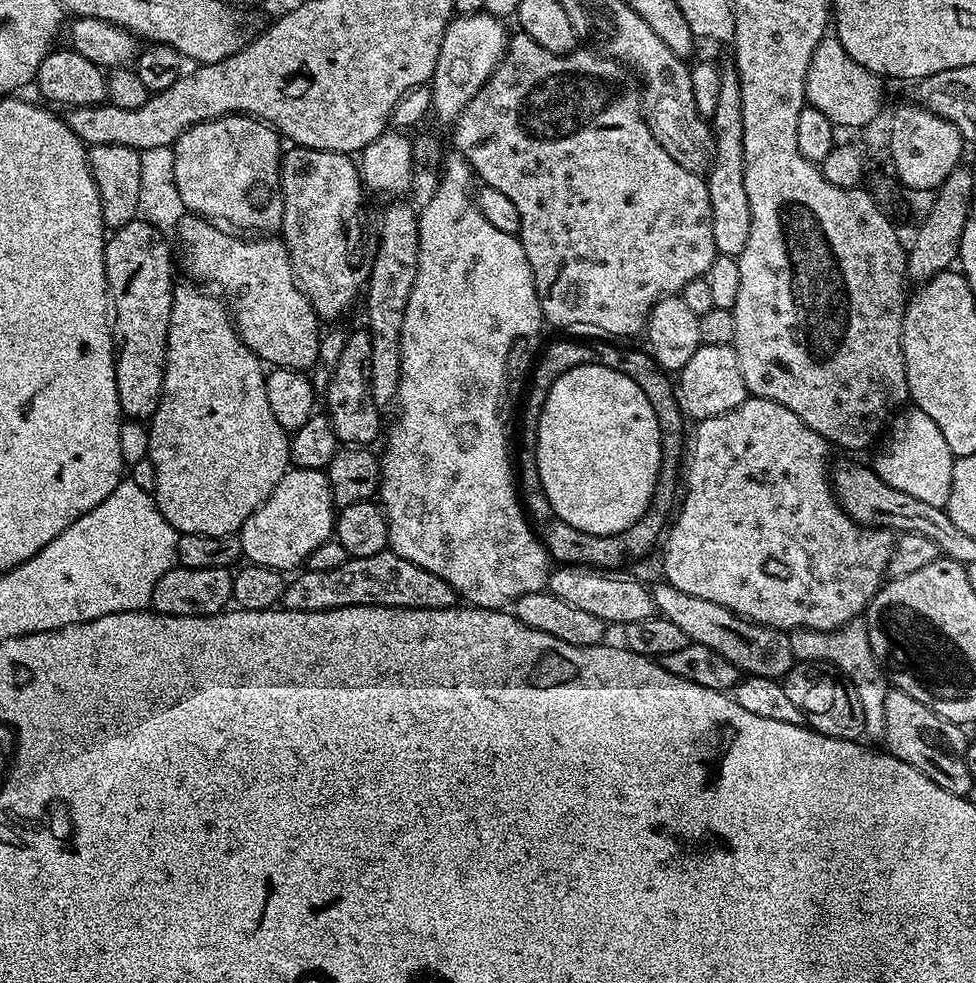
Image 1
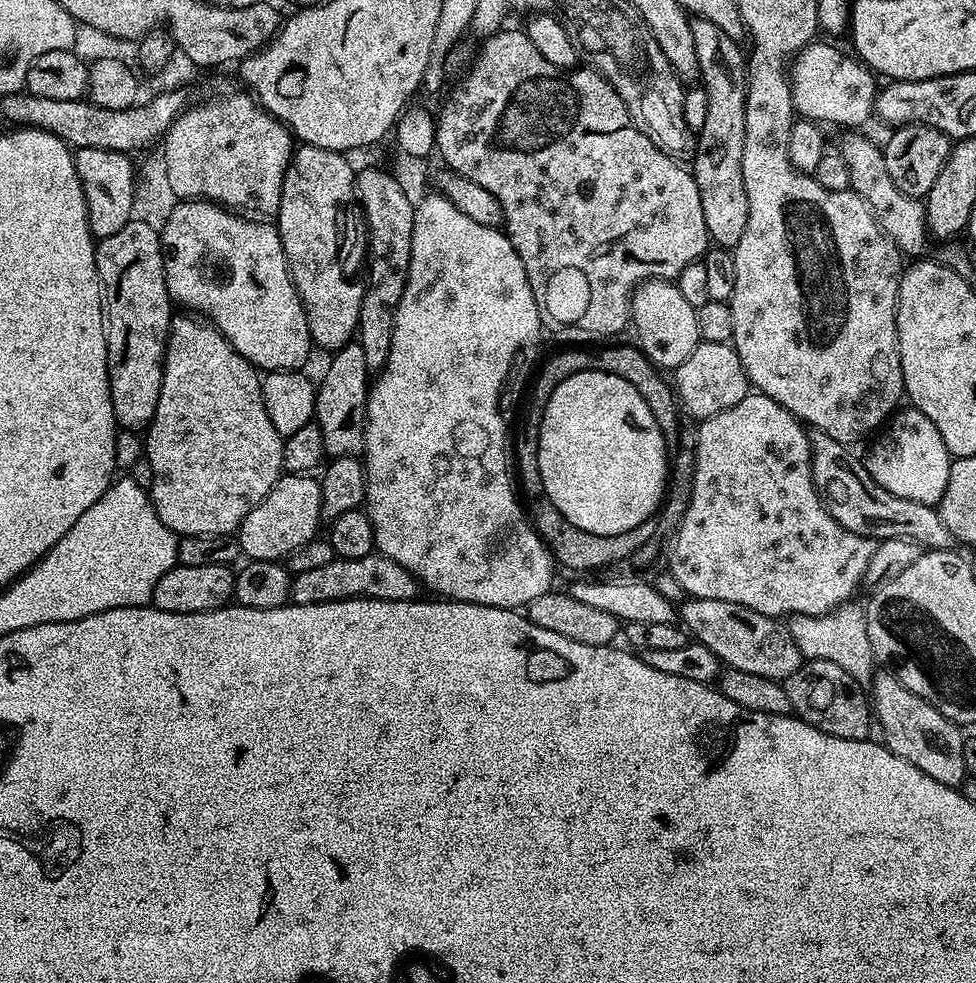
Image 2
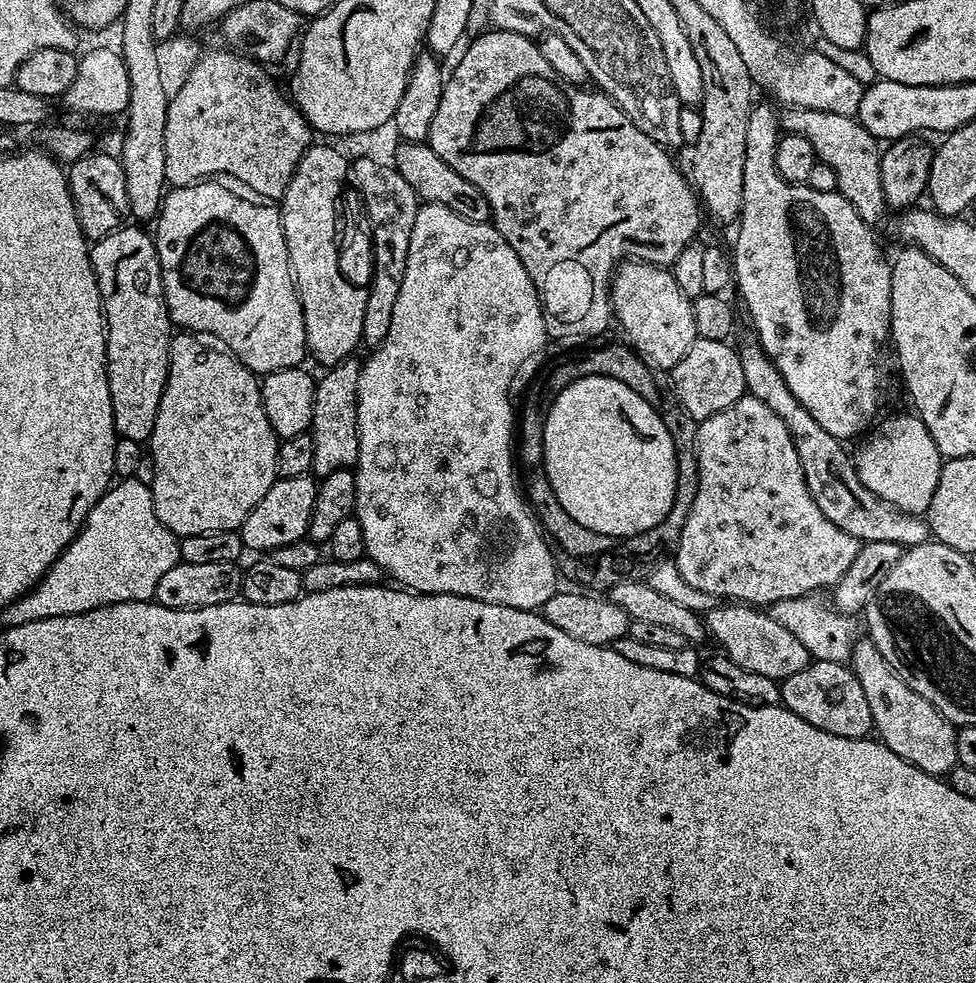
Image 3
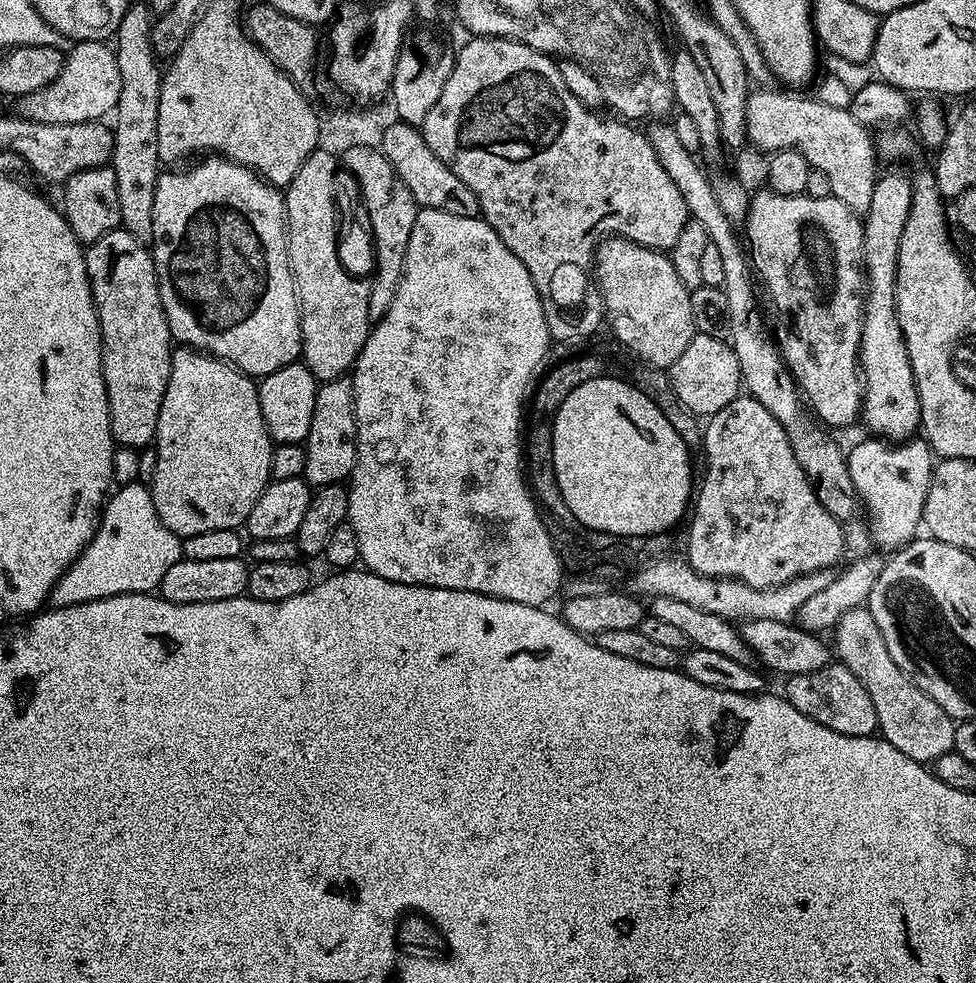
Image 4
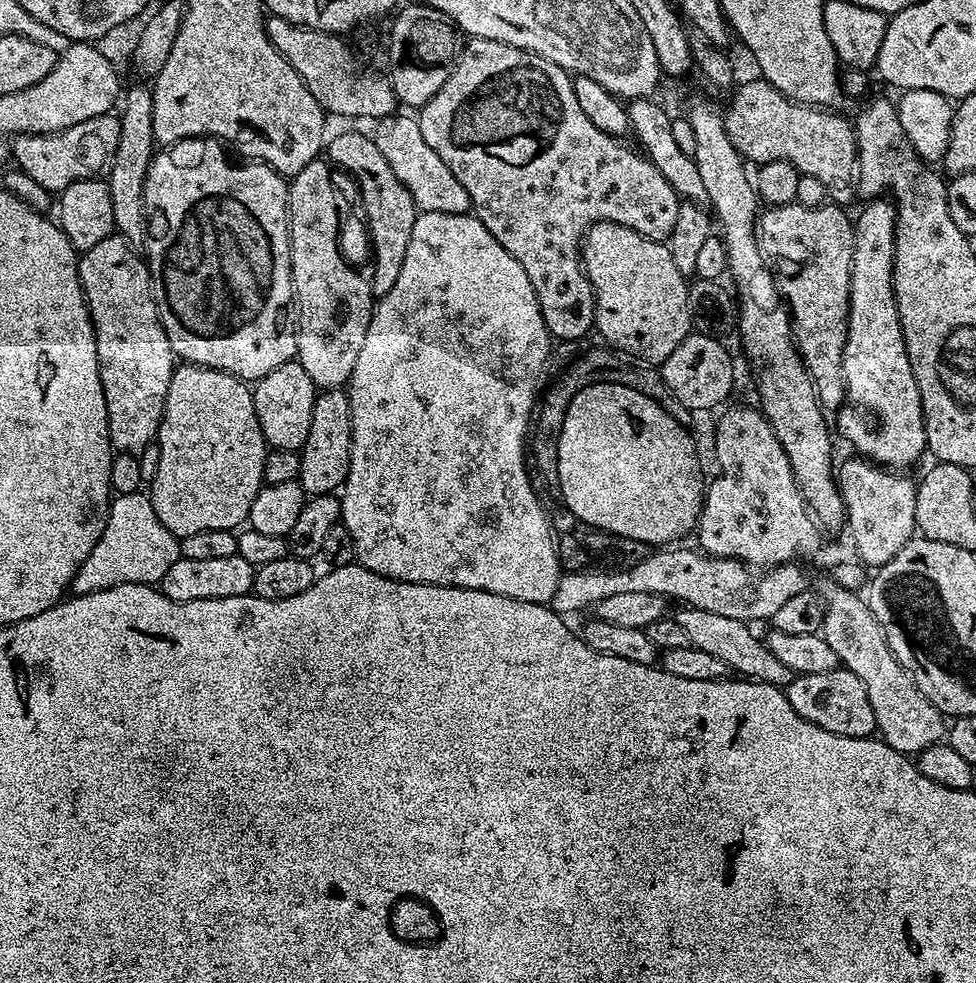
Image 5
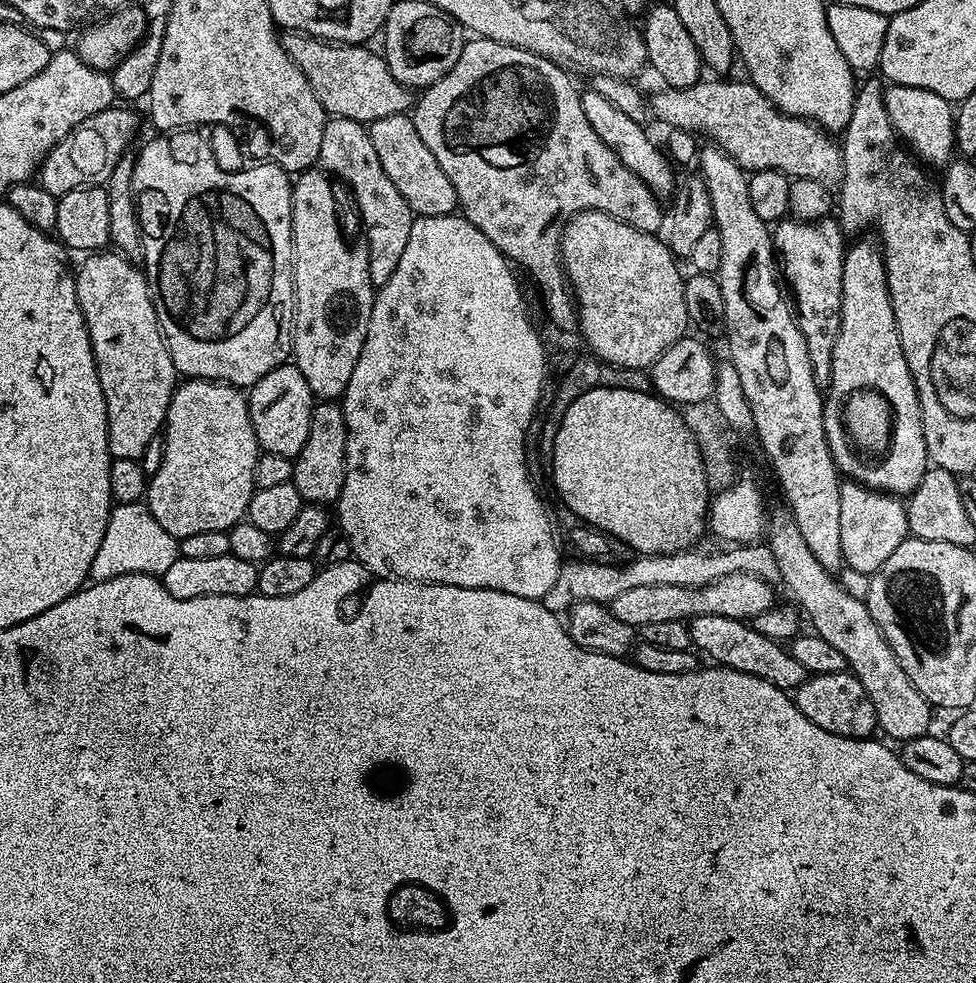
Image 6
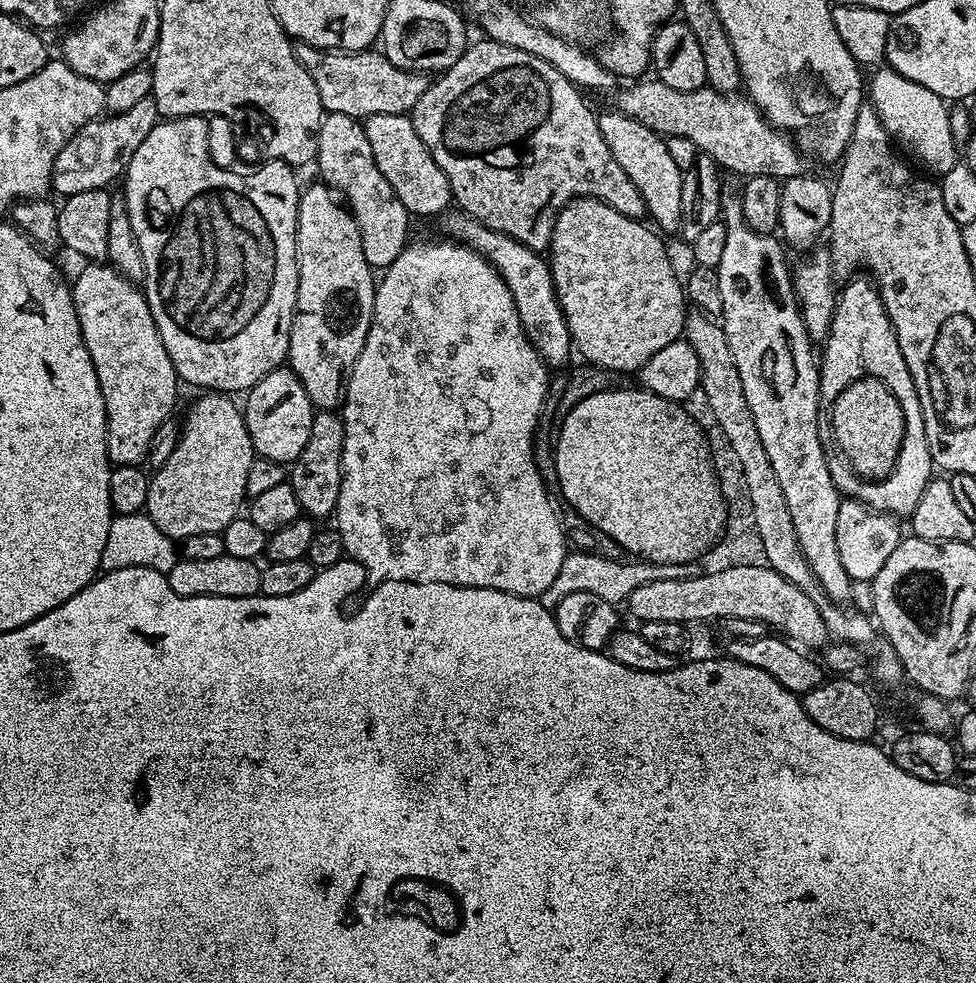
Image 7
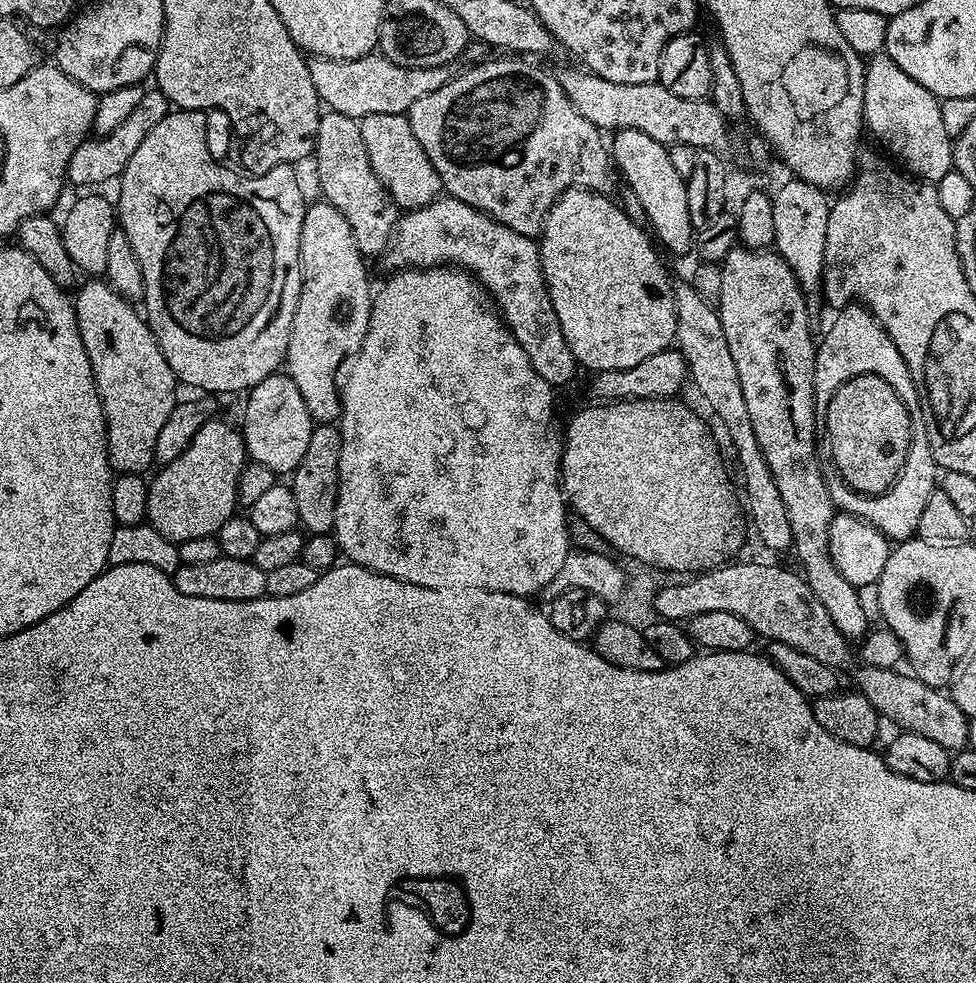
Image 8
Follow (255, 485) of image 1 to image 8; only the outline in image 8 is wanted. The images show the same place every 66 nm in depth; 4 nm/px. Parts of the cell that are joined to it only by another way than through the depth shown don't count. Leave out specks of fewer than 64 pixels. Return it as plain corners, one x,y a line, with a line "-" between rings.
208,420
205,424
203,421
182,454
163,465
156,477
151,477
147,523
173,542
215,536
222,522
237,511
236,487
245,463
243,435
224,420

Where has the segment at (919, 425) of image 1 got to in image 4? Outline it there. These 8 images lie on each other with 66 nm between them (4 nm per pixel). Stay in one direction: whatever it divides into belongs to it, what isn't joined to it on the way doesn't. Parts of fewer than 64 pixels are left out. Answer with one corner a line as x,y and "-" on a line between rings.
880,438
868,439
872,440
864,440
852,449
847,449
850,488
860,495
859,503
864,503
872,515
873,538
882,547
896,550
909,543
921,527
926,490
930,486
934,467
934,453
920,438
897,443
900,444
897,448
891,448
888,445
891,443

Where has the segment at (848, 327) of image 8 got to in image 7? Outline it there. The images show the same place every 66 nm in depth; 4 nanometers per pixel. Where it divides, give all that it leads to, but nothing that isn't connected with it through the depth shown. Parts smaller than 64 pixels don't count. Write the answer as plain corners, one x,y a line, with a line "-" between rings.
856,276
849,282
845,288
841,287
838,292
836,302
836,313
832,319
832,329
828,331
827,340
823,341
823,356
819,359
818,367
820,370
820,409
818,410
818,426
821,430
827,429
830,424
830,412
833,401
853,382
854,378
867,377
869,374
874,376
884,376
884,372
900,372
900,399
904,404
908,404
908,418
904,421
904,431
908,434
908,444
901,444
904,450
904,468
896,472
896,476
885,476
883,479
877,479
875,482
865,482
860,478
853,478
848,488
853,497
871,504
873,507
888,511
892,514
910,514
914,506
918,504
918,498
922,496
922,490
926,488
929,482
934,478
934,465
932,455
926,442
926,430
924,429
924,415
922,406
918,398
918,390
914,386
914,378
910,378
910,370
906,366
906,358
902,358
902,350
898,346
896,332
892,329
890,318
884,309
884,303
880,297
880,290
871,279
864,276

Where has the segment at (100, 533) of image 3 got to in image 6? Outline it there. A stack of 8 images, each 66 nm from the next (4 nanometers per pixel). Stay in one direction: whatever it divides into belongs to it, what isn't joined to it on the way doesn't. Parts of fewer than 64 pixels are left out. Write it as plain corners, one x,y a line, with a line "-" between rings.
117,503
108,515
102,546
98,546
98,554
94,554
90,576
96,582
136,573
160,578
166,570
170,570
170,566
174,566
177,559
176,537
158,526
158,518
150,514
147,503

